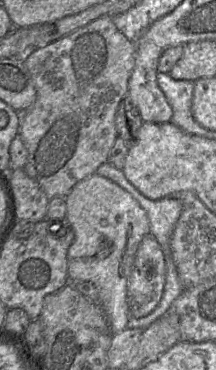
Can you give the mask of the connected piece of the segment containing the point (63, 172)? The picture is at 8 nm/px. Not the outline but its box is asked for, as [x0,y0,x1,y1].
[19,16,135,200]

